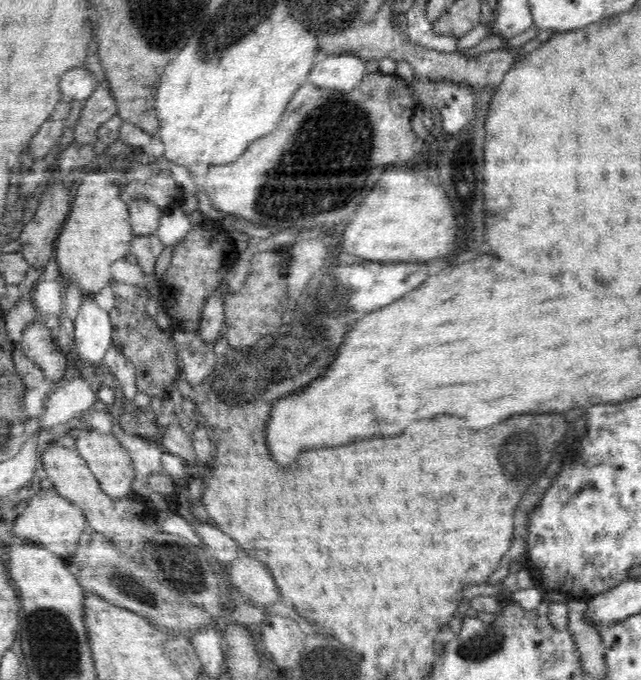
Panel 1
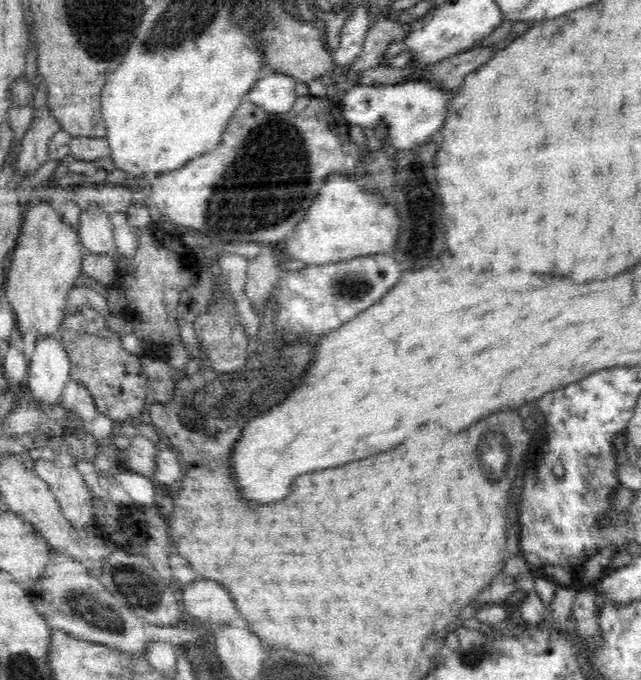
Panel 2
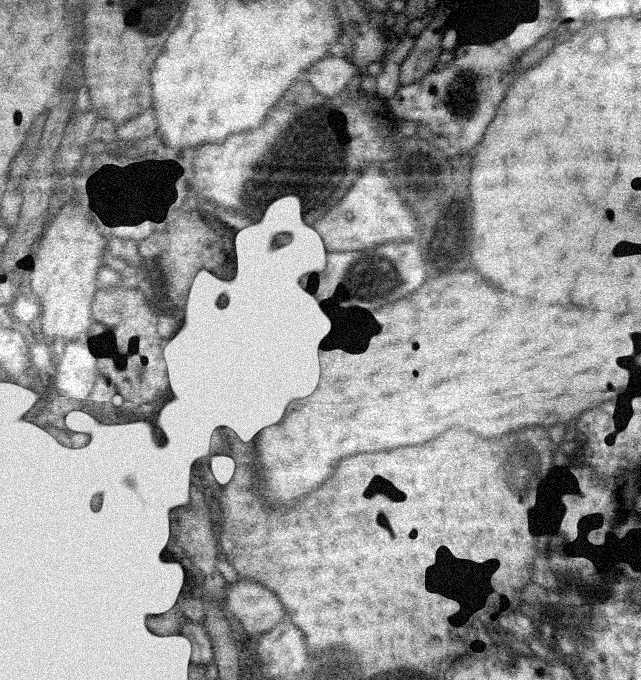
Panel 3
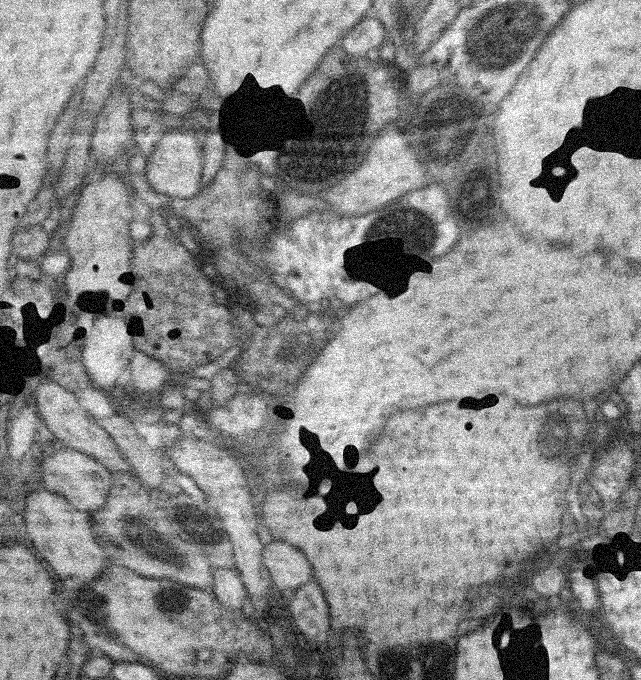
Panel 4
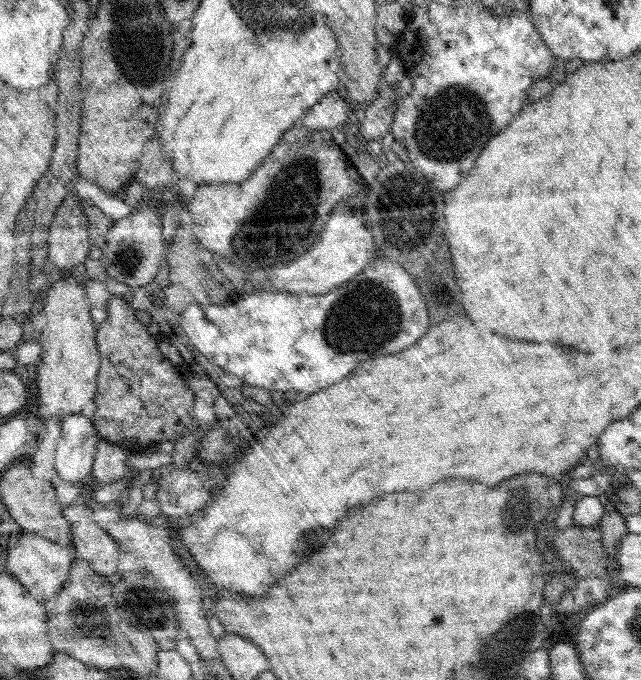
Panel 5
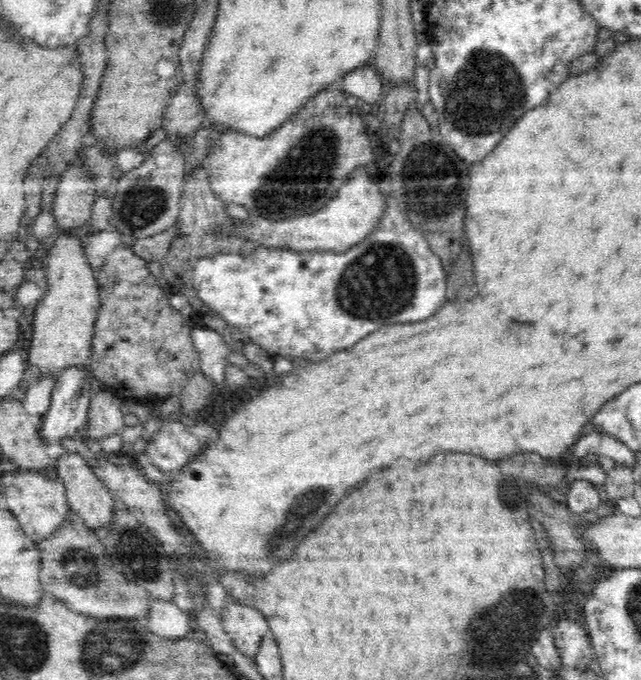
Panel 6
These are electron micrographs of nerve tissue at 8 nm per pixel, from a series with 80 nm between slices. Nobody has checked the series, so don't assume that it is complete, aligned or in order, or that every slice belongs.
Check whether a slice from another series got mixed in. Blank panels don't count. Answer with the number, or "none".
none

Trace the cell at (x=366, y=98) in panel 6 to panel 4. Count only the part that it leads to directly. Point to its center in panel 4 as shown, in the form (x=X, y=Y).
(x=368, y=33)

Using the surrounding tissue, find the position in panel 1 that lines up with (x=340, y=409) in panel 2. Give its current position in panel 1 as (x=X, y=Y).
(x=347, y=396)

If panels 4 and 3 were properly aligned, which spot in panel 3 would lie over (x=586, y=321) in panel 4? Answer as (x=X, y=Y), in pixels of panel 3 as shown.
(x=538, y=369)

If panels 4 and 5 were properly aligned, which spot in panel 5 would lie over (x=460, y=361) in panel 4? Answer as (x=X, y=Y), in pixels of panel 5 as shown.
(x=416, y=445)

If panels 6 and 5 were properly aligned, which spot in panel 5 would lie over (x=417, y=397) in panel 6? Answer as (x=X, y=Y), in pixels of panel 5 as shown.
(x=411, y=435)

